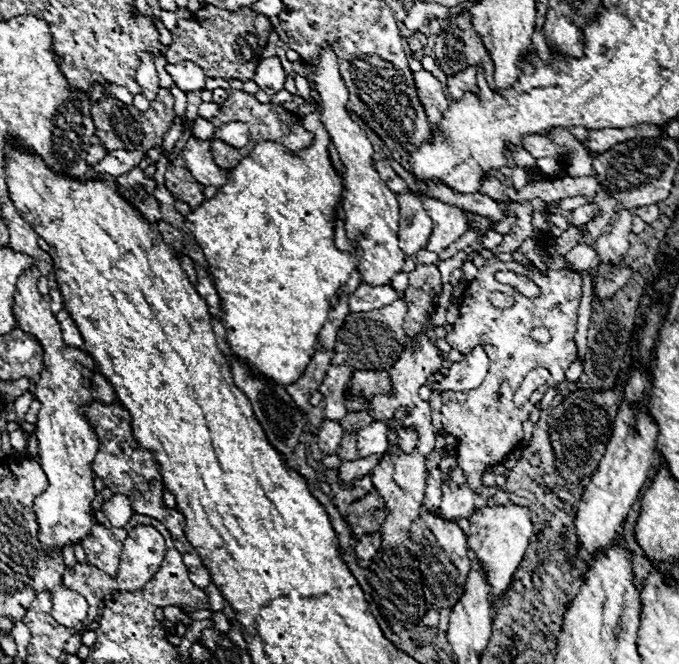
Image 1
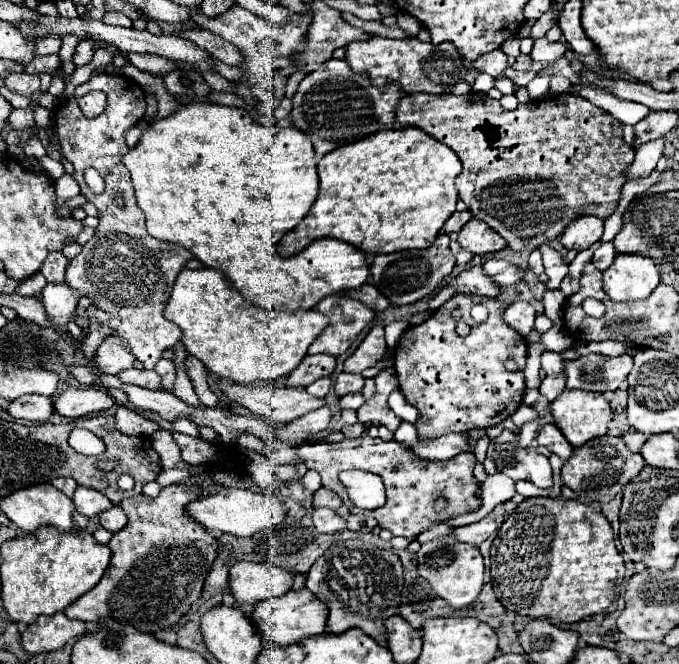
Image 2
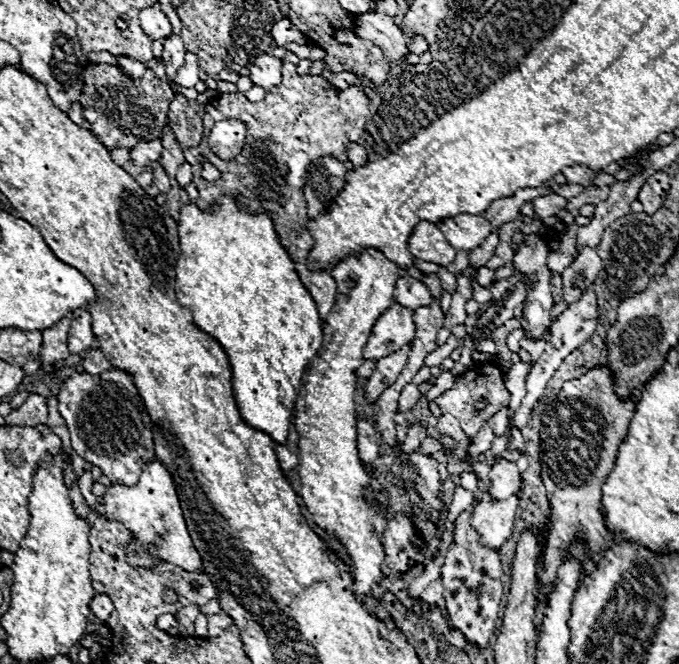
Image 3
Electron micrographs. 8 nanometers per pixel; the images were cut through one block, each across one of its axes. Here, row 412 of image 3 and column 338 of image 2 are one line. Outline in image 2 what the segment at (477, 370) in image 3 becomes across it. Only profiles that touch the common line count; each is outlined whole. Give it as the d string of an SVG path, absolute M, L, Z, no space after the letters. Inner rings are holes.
M370 436L364 438L362 442L360 442L360 438L352 438L352 440L348 438L348 444L344 444L342 448L332 448L332 444L312 442L312 440L304 440L302 444L296 446L296 444L282 442L278 438L268 438L268 440L264 440L264 444L268 448L266 456L270 458L270 462L274 466L282 466L282 464L296 466L296 462L304 462L306 468L318 470L318 474L322 476L322 486L334 490L344 500L346 506L348 506L346 488L338 480L338 474L342 470L350 470L350 468L360 468L360 470L378 474L386 486L386 504L370 514L378 520L378 524L382 528L390 530L394 536L416 538L432 522L446 522L450 516L466 514L480 506L480 498L476 496L478 486L476 486L476 480L472 474L474 464L476 464L476 458L472 452L458 454L446 462L414 460L412 452L408 448L404 448L400 442L396 442L396 440L384 442L380 438L370 438ZM440 496L448 500L448 506L442 512L436 512L434 508L430 508L430 504Z

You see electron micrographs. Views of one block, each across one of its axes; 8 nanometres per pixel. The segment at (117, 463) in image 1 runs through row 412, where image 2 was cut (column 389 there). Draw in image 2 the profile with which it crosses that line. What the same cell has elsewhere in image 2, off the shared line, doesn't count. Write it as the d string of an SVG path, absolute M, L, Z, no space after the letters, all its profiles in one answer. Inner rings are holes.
M332 58L300 82L300 88L292 98L294 108L290 112L290 118L292 126L310 136L318 156L324 156L374 132L392 130L396 126L398 102L404 96L406 92L402 92L398 84L376 88L366 76L354 74L344 60Z

